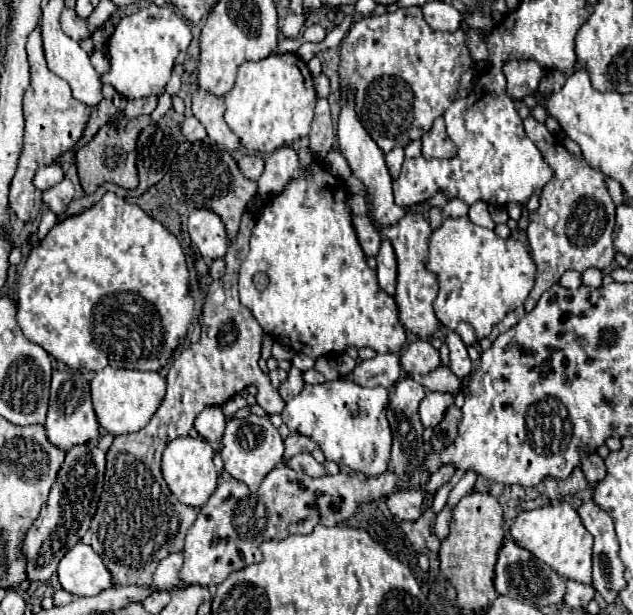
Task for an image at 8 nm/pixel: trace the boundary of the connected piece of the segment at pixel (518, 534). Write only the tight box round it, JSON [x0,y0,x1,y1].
[509,503,593,585]

